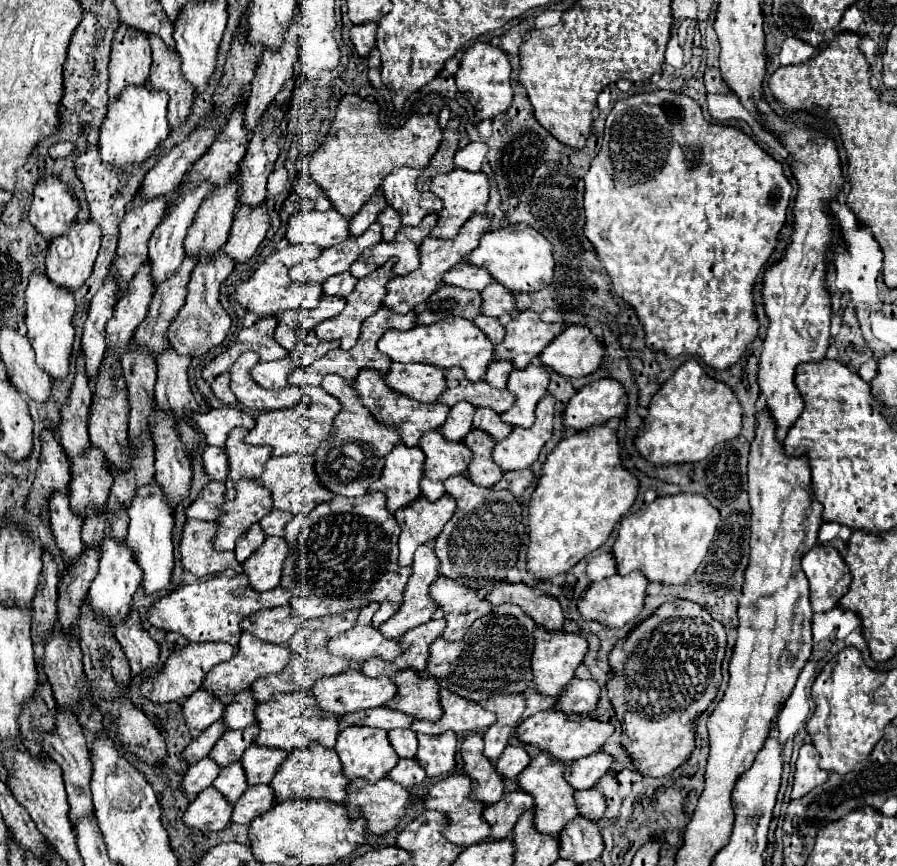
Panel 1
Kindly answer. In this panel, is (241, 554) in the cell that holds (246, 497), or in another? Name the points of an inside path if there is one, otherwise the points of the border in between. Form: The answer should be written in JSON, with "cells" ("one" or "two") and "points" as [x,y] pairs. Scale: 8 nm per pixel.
{"cells":"two","points":[[234,551],[239,536],[247,532],[247,530],[253,524],[259,523]]}

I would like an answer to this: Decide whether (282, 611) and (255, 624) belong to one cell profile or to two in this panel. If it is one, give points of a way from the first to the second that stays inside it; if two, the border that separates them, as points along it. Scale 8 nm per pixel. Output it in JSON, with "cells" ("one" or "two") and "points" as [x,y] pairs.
{"cells":"one","points":[[268,616]]}

